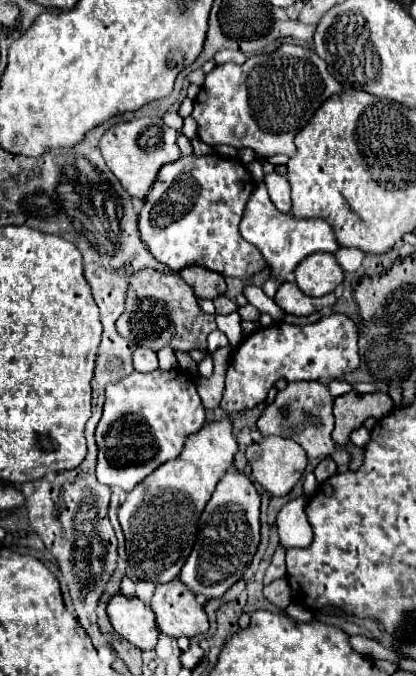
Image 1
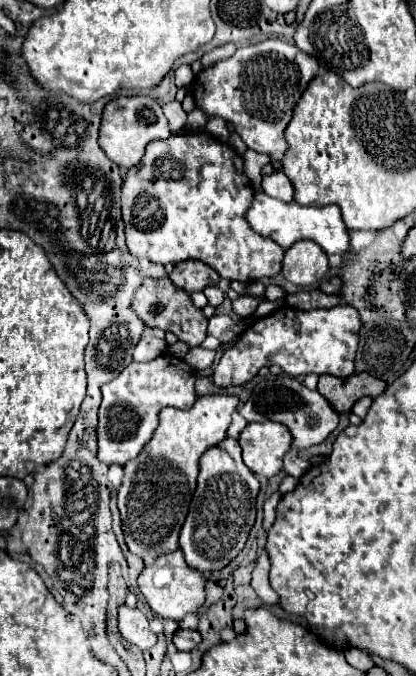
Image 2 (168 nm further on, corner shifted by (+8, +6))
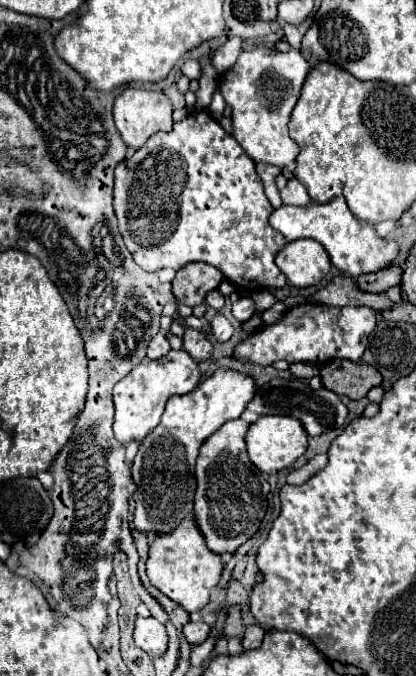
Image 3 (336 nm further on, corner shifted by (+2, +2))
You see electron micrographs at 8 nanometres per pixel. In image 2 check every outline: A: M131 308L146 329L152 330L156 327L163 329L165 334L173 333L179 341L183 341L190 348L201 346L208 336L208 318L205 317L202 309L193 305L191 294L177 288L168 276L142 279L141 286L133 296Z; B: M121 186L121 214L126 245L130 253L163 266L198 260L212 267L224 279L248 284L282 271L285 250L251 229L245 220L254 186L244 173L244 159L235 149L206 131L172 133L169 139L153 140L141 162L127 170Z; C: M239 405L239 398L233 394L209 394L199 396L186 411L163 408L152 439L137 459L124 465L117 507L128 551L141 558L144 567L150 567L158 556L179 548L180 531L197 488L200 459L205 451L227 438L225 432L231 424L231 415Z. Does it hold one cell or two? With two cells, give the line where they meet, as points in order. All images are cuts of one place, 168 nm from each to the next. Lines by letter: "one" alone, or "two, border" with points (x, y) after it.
A: one
B: one
C: one

